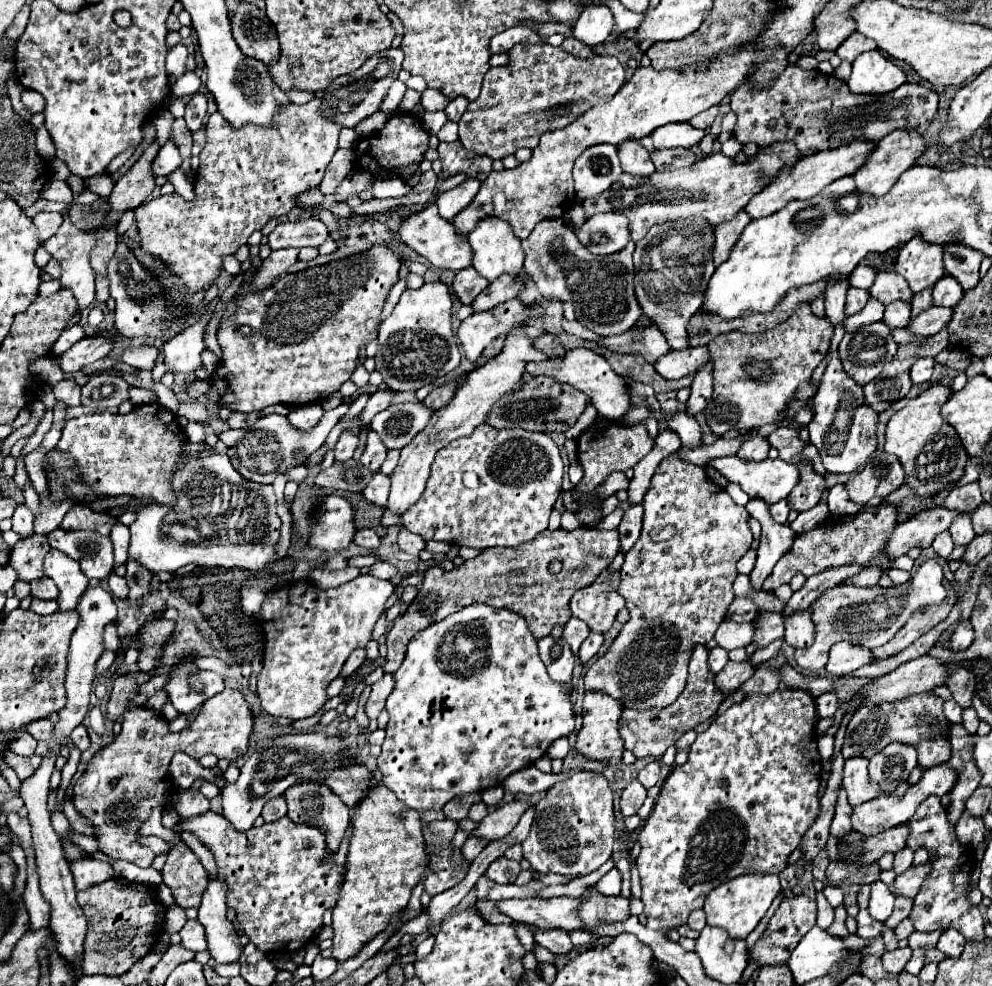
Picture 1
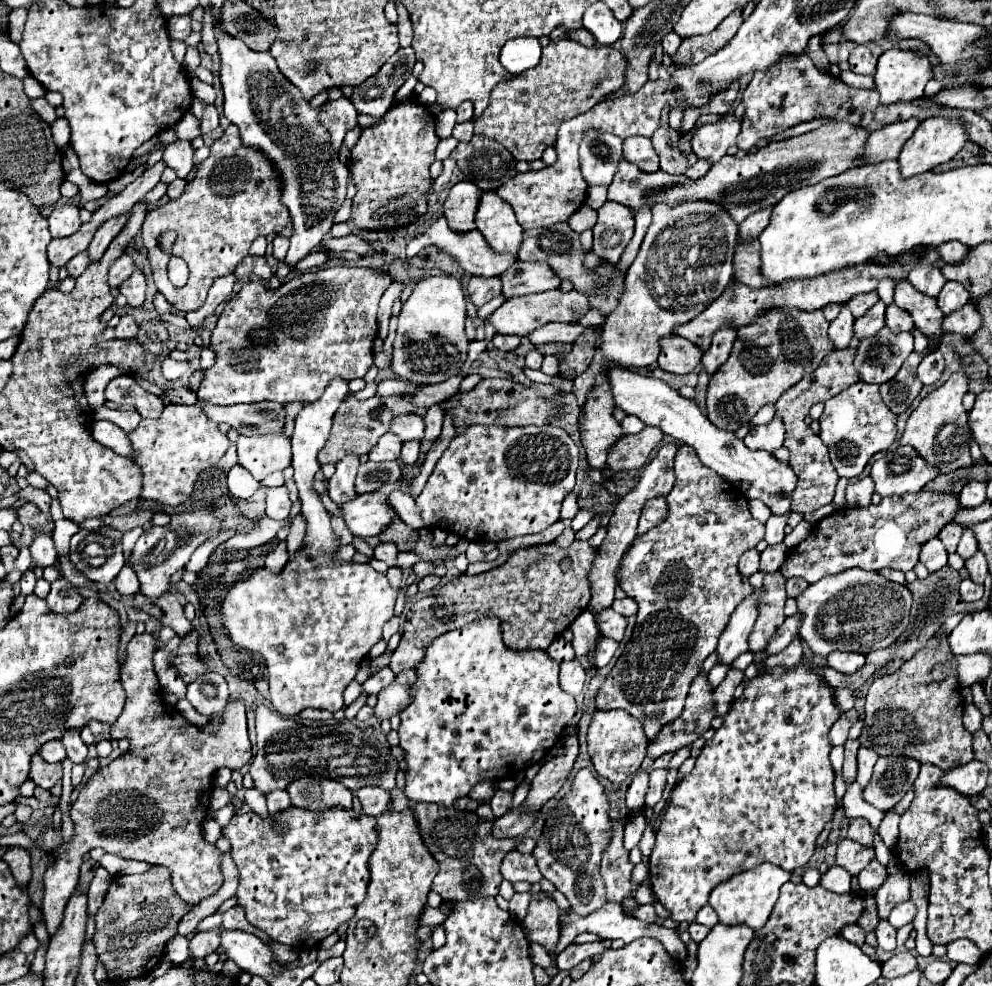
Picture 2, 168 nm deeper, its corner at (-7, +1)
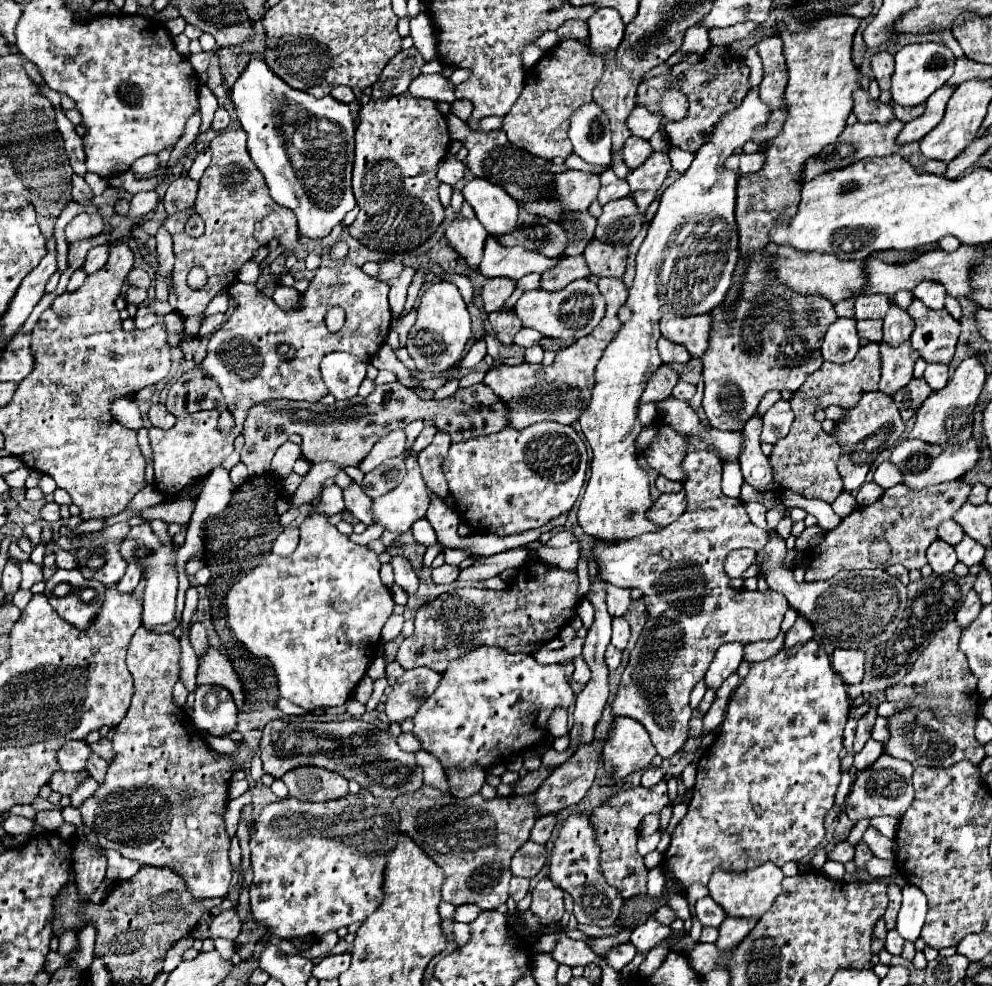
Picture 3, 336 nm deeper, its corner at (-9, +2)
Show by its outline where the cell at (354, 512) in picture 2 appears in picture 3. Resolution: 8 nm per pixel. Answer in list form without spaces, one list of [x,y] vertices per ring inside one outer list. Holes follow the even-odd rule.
[[[406,457],[406,477],[404,481],[388,491],[386,495],[380,495],[372,499],[372,511],[374,511],[374,523],[380,523],[386,527],[386,531],[404,533],[412,527],[412,523],[420,517],[424,517],[428,507],[428,487],[422,481],[416,457]]]

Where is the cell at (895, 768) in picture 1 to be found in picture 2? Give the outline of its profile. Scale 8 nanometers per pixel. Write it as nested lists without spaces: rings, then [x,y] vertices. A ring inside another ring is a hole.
[[[906,756],[878,758],[874,774],[868,786],[862,790],[862,798],[882,812],[892,810],[904,794],[912,788],[920,770],[920,762]]]

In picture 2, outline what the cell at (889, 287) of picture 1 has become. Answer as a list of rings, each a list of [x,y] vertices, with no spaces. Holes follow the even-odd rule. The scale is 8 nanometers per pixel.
[[[902,280],[896,284],[896,294],[894,294],[894,304],[908,314],[912,314],[914,328],[920,330],[928,340],[930,346],[938,346],[944,332],[942,332],[942,320],[944,312],[938,308],[936,298],[920,294],[910,282]]]

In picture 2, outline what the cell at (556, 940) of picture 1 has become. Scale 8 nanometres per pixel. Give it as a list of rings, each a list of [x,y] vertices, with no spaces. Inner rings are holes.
[[[592,942],[592,944],[570,944],[564,952],[558,954],[556,958],[556,966],[560,970],[570,970],[574,968],[578,962],[586,960],[586,958],[594,958],[606,952],[606,946],[602,942]]]

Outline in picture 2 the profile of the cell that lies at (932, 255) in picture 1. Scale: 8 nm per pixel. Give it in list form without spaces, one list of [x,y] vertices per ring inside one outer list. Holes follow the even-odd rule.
[[[930,248],[926,252],[926,256],[922,258],[922,262],[910,272],[908,282],[922,294],[936,298],[940,294],[940,290],[946,284],[946,278],[942,276],[942,272],[938,272],[940,268],[936,266],[936,262],[940,260],[940,254],[936,248]]]

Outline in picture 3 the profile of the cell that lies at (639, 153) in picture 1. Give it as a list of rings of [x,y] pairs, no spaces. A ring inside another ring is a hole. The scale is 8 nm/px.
[[[634,135],[626,139],[624,147],[622,147],[622,155],[624,155],[624,161],[630,169],[636,169],[640,167],[650,155],[652,155],[652,147],[646,139],[636,139]]]

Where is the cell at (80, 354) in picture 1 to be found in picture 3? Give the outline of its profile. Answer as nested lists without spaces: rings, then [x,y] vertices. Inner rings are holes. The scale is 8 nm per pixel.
[[[138,307],[136,315],[134,315],[134,325],[136,325],[136,329],[148,329],[148,327],[152,327],[156,321],[158,321],[158,317],[156,317],[156,313],[152,313],[152,309],[148,309],[148,307]]]

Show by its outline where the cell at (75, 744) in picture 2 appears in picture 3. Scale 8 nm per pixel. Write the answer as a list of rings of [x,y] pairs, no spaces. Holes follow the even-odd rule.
[[[90,753],[88,757],[88,763],[86,763],[86,771],[92,779],[96,779],[98,783],[104,781],[104,775],[106,775],[106,769],[108,769],[108,763],[104,759],[100,759],[96,753]]]

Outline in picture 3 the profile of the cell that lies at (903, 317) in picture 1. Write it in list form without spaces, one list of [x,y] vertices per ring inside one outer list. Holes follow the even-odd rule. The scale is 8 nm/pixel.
[[[892,305],[892,307],[888,309],[886,317],[884,317],[884,341],[886,341],[888,345],[896,347],[896,345],[908,341],[912,331],[914,331],[914,321],[912,321],[912,317],[910,317],[904,309]]]

